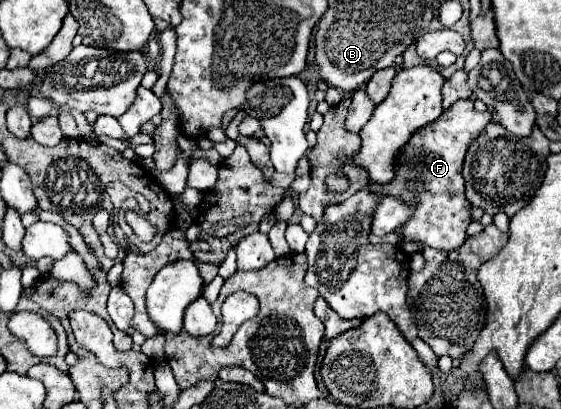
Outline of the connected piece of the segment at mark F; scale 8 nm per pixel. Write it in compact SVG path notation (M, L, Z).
M471 99L455 101L447 111L443 111L443 115L435 123L429 123L427 127L421 127L415 135L411 135L411 139L407 141L407 145L399 151L399 155L395 159L393 183L385 183L383 187L379 187L375 183L369 185L369 191L375 191L377 195L399 197L399 199L403 199L403 203L413 207L413 217L407 221L407 225L403 225L401 229L399 227L395 229L395 233L403 241L419 243L423 247L433 247L439 251L455 251L455 249L459 249L459 245L465 243L465 239L467 239L465 231L473 219L471 219L471 203L465 199L465 183L461 177L461 167L463 167L463 159L465 159L469 145L479 137L479 133L487 127L489 121L491 121L491 113L475 111Z

